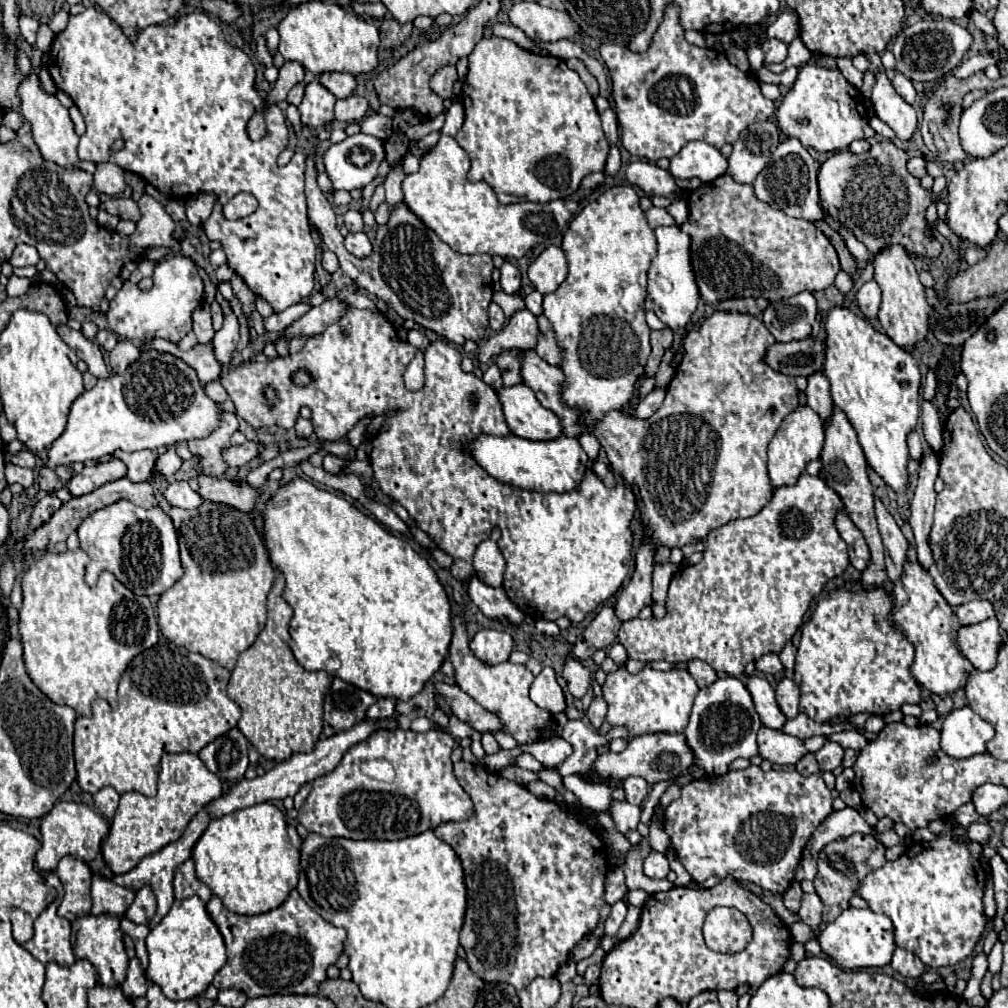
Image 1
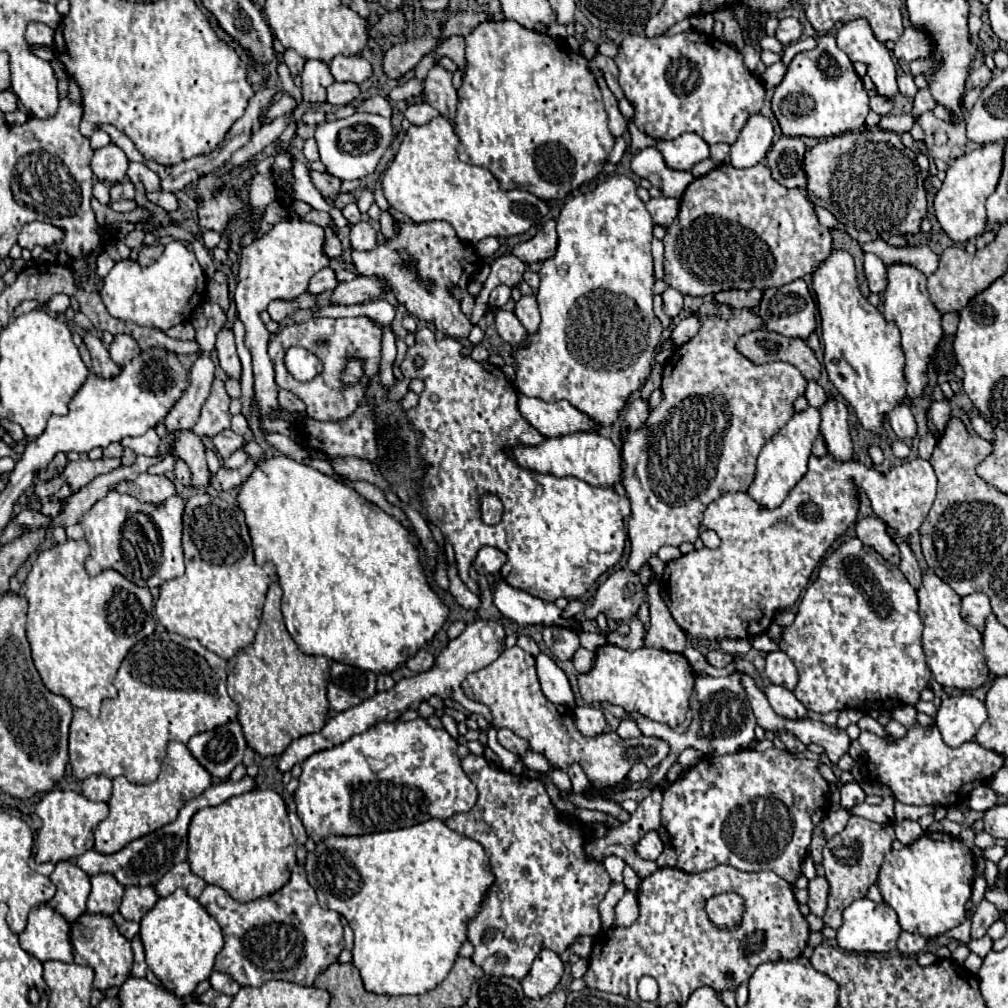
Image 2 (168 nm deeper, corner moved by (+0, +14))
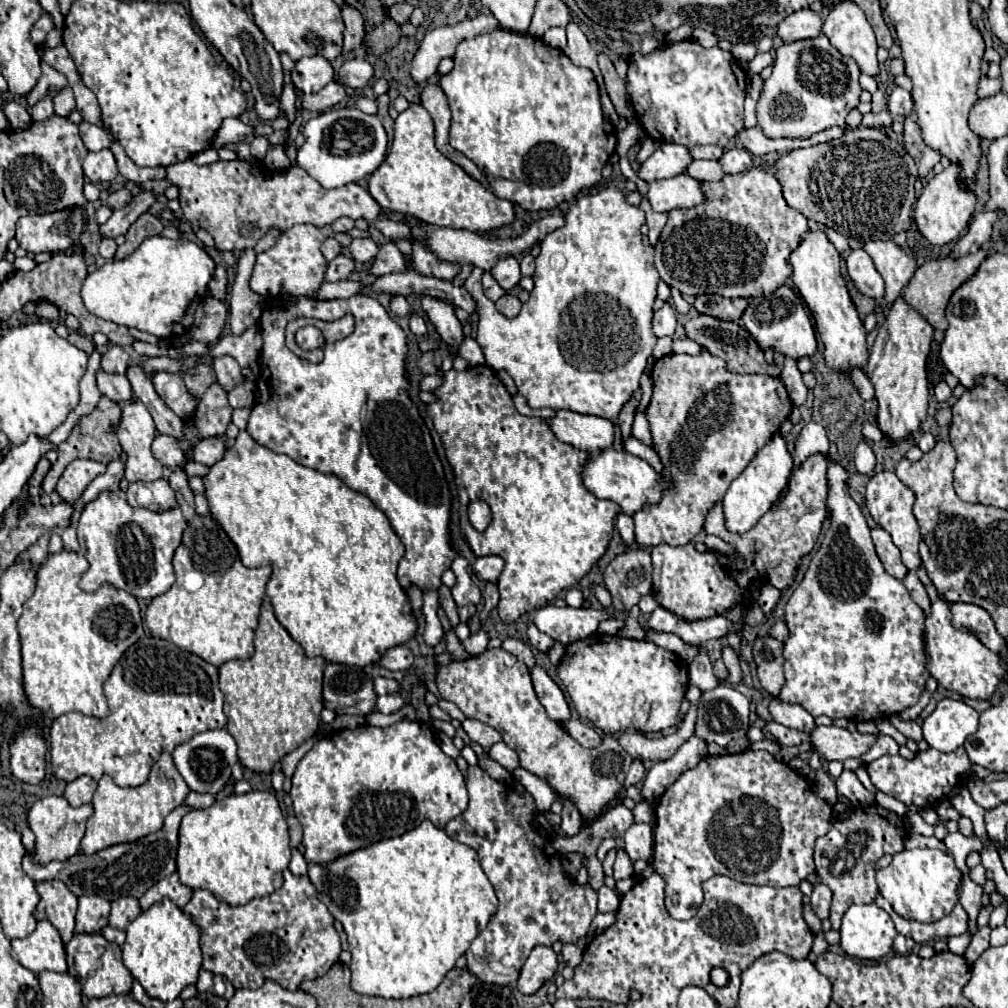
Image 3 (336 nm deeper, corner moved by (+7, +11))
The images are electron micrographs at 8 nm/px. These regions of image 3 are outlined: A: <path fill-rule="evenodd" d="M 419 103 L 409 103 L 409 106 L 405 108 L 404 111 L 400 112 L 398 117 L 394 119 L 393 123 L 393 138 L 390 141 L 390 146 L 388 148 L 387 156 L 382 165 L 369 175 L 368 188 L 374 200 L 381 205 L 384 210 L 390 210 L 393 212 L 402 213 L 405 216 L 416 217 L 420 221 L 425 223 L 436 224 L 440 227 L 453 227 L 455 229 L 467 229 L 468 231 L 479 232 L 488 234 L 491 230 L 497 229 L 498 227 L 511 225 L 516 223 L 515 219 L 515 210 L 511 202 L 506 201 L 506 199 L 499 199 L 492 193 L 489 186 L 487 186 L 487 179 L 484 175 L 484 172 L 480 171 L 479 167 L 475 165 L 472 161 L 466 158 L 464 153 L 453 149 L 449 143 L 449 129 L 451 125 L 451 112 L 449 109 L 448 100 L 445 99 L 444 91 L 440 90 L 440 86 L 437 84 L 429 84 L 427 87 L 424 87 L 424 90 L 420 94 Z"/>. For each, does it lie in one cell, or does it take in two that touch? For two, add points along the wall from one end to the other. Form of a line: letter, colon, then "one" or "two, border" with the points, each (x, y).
A: two, border (419, 103), (425, 108), (433, 123), (434, 145), (445, 156), (485, 185)

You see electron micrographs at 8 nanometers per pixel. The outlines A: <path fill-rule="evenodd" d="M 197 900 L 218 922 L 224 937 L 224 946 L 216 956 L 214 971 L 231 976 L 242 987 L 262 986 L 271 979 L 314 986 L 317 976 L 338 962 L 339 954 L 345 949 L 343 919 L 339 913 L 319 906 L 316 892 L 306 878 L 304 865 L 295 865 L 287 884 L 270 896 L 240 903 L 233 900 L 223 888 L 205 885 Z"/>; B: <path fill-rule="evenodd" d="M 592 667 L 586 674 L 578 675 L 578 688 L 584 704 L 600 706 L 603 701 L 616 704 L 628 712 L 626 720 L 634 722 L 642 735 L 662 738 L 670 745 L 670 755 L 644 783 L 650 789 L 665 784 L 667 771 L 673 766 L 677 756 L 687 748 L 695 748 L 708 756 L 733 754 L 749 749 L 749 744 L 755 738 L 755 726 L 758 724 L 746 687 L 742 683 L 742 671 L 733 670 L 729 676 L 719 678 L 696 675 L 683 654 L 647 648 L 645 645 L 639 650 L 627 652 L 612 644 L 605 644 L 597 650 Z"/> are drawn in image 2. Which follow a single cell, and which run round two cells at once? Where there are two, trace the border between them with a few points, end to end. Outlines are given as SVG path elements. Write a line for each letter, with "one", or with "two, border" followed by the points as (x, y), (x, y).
A: one
B: two, border (696, 675), (682, 722), (672, 726), (635, 710), (628, 713)

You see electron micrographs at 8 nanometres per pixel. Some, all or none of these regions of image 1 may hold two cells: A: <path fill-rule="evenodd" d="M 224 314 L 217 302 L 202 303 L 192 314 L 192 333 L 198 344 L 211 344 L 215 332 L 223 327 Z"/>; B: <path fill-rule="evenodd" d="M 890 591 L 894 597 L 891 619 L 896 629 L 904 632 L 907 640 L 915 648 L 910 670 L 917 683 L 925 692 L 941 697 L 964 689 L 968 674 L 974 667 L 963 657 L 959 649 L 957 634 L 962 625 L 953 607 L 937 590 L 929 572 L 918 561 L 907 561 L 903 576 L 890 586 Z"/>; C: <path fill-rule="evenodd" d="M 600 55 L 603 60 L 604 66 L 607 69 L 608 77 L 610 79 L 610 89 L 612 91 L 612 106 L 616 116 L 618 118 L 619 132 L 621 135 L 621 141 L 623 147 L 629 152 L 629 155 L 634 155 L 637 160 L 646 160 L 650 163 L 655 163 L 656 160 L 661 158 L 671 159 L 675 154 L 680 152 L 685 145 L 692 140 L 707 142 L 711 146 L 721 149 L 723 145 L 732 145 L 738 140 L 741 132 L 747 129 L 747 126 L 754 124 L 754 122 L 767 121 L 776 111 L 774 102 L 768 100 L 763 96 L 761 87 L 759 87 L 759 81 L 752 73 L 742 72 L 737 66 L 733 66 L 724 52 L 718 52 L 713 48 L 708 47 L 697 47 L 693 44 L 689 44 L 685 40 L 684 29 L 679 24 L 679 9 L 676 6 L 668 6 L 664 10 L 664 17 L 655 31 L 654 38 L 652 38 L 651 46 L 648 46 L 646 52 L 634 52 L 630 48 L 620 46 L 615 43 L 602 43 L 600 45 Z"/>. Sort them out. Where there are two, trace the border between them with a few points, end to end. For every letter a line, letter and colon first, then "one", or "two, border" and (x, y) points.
A: two, border (208, 304), (211, 325), (216, 330)
B: one
C: one

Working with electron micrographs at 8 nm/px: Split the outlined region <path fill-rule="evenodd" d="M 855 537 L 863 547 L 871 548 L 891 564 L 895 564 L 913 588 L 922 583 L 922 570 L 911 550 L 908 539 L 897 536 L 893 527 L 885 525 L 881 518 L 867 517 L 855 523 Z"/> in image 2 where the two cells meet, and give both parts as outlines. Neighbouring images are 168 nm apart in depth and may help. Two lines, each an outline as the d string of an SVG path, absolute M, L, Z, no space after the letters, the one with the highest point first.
M867 517L855 523L855 537L863 543L863 547L871 548L891 564L900 561L897 545L888 536L886 525L881 518Z
M886 525L886 532L899 550L900 561L896 565L897 568L901 570L909 584L918 589L922 583L922 570L917 563L913 550L911 550L911 544L908 539L897 536L895 529L889 525Z

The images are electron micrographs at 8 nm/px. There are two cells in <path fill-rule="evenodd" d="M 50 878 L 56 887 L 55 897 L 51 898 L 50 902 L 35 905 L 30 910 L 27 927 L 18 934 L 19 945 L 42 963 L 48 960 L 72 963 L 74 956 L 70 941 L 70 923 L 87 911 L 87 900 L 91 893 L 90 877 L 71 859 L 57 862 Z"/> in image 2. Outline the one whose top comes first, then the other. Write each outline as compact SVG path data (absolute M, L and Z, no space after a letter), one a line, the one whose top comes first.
M71 859L57 862L50 878L55 884L56 893L48 904L67 921L75 922L87 911L87 900L91 893L89 875Z
M48 903L35 905L30 910L27 927L18 934L19 945L40 962L59 960L72 963L70 921Z

